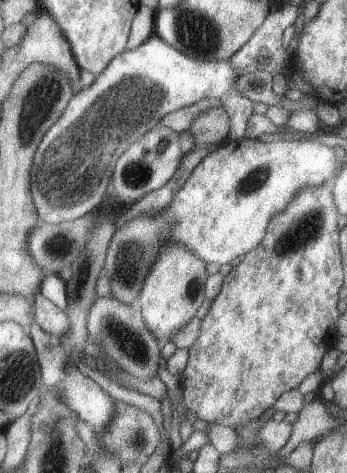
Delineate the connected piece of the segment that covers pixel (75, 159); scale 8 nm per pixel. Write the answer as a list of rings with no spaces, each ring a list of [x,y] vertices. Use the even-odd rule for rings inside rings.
[[[156,33],[138,48],[116,54],[88,88],[73,94],[64,114],[38,144],[31,168],[31,191],[39,218],[58,224],[96,210],[106,200],[110,186],[100,184],[100,164],[112,172],[118,156],[164,116],[199,100],[218,98],[230,116],[230,141],[244,139],[254,102],[236,90],[236,80],[238,72],[230,62],[190,58],[166,44]],[[78,176],[90,180],[80,180]]]

